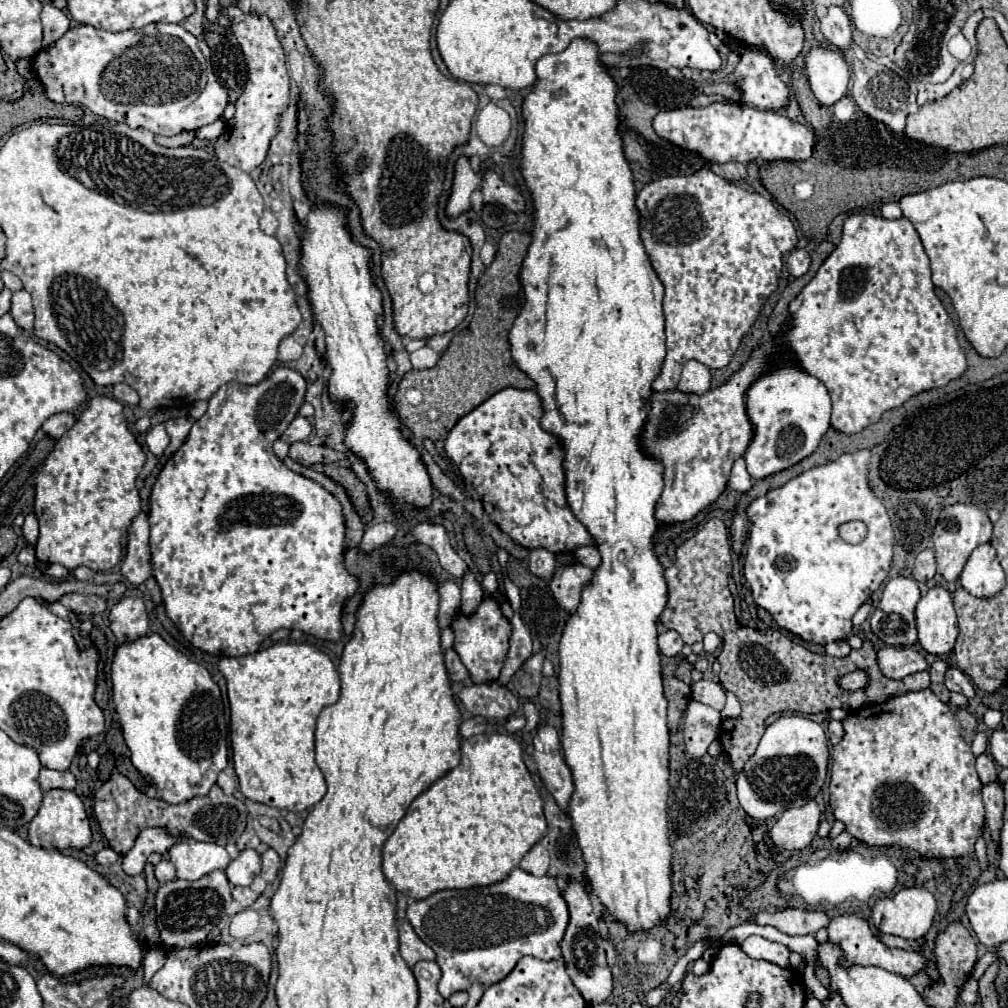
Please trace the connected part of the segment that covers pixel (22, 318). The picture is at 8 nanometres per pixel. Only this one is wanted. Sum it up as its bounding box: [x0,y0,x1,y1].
[10,290,34,332]

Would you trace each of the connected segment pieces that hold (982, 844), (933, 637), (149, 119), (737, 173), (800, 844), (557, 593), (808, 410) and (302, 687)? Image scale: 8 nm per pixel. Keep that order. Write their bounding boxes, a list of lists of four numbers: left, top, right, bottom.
[[976,836,988,870],[916,588,958,654],[34,24,228,136],[712,162,746,182],[770,800,820,850],[550,564,594,614],[744,356,832,480],[218,640,340,812]]

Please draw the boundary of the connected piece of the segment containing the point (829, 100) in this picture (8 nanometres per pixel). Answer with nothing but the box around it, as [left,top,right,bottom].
[806,48,848,106]

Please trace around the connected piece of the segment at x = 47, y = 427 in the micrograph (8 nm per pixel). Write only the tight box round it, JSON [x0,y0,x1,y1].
[42,412,76,440]

